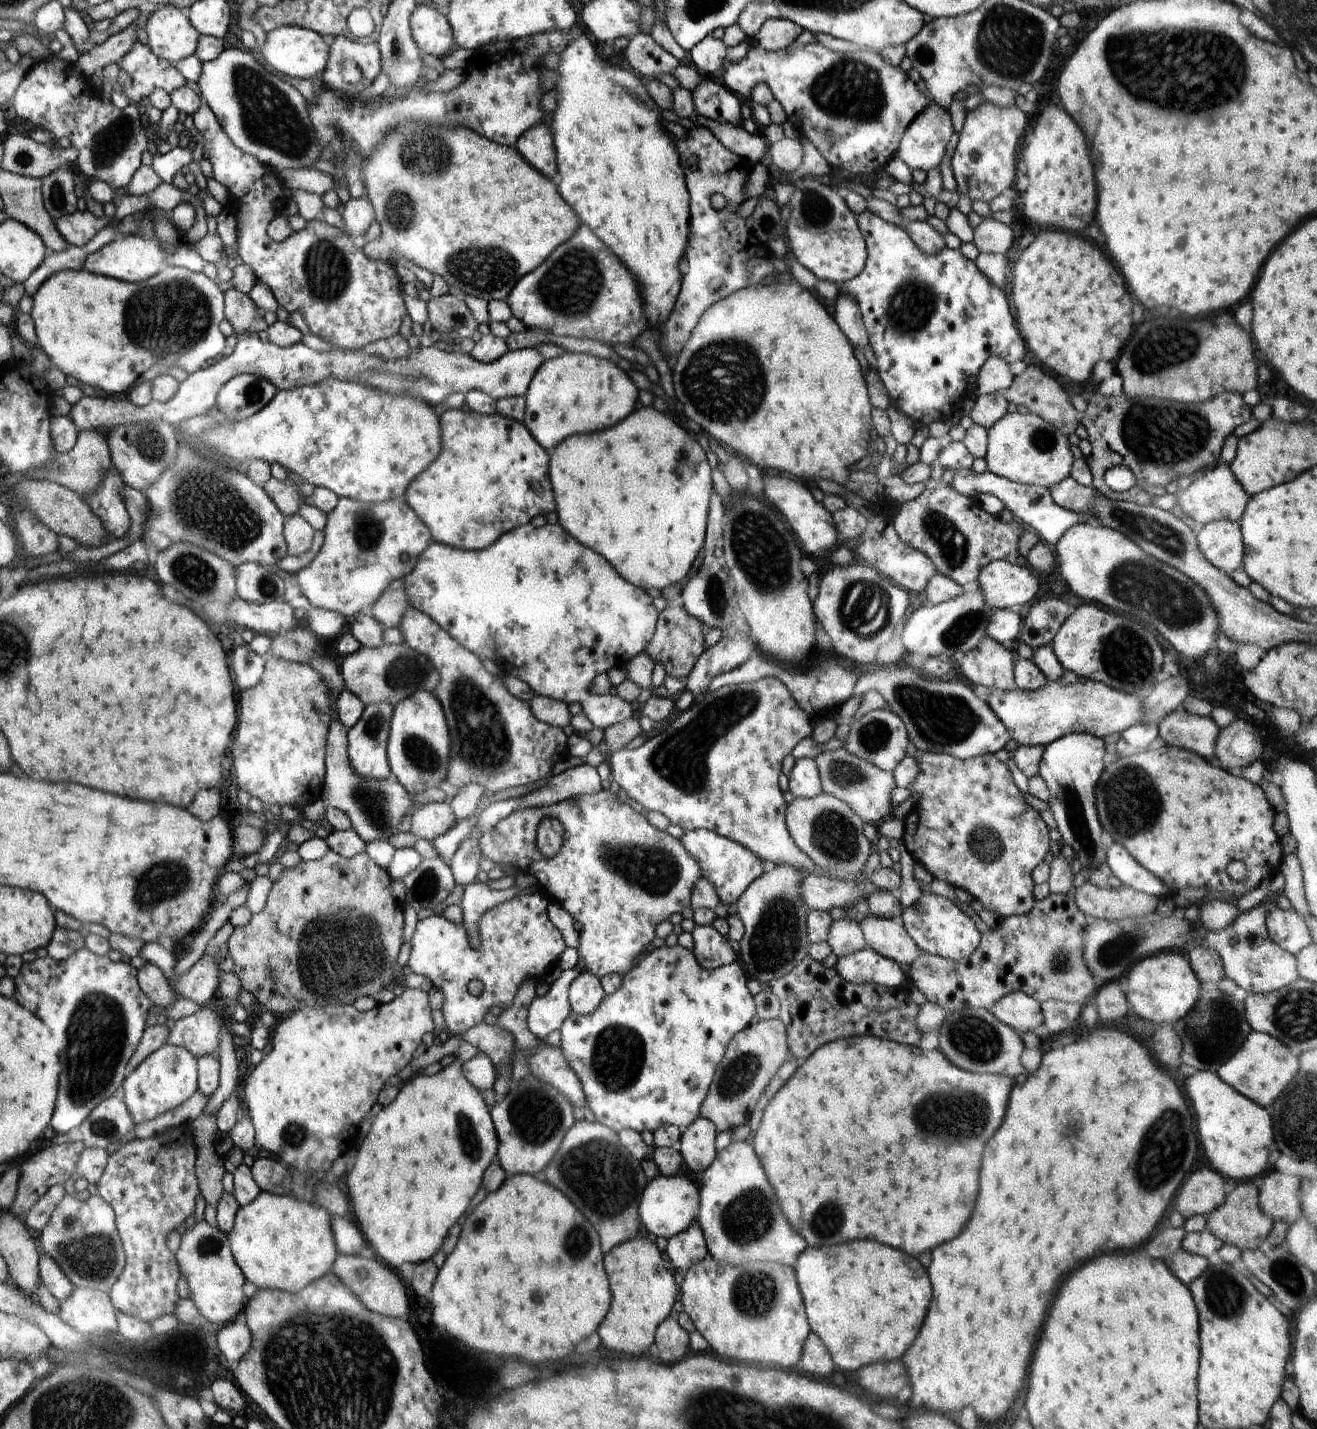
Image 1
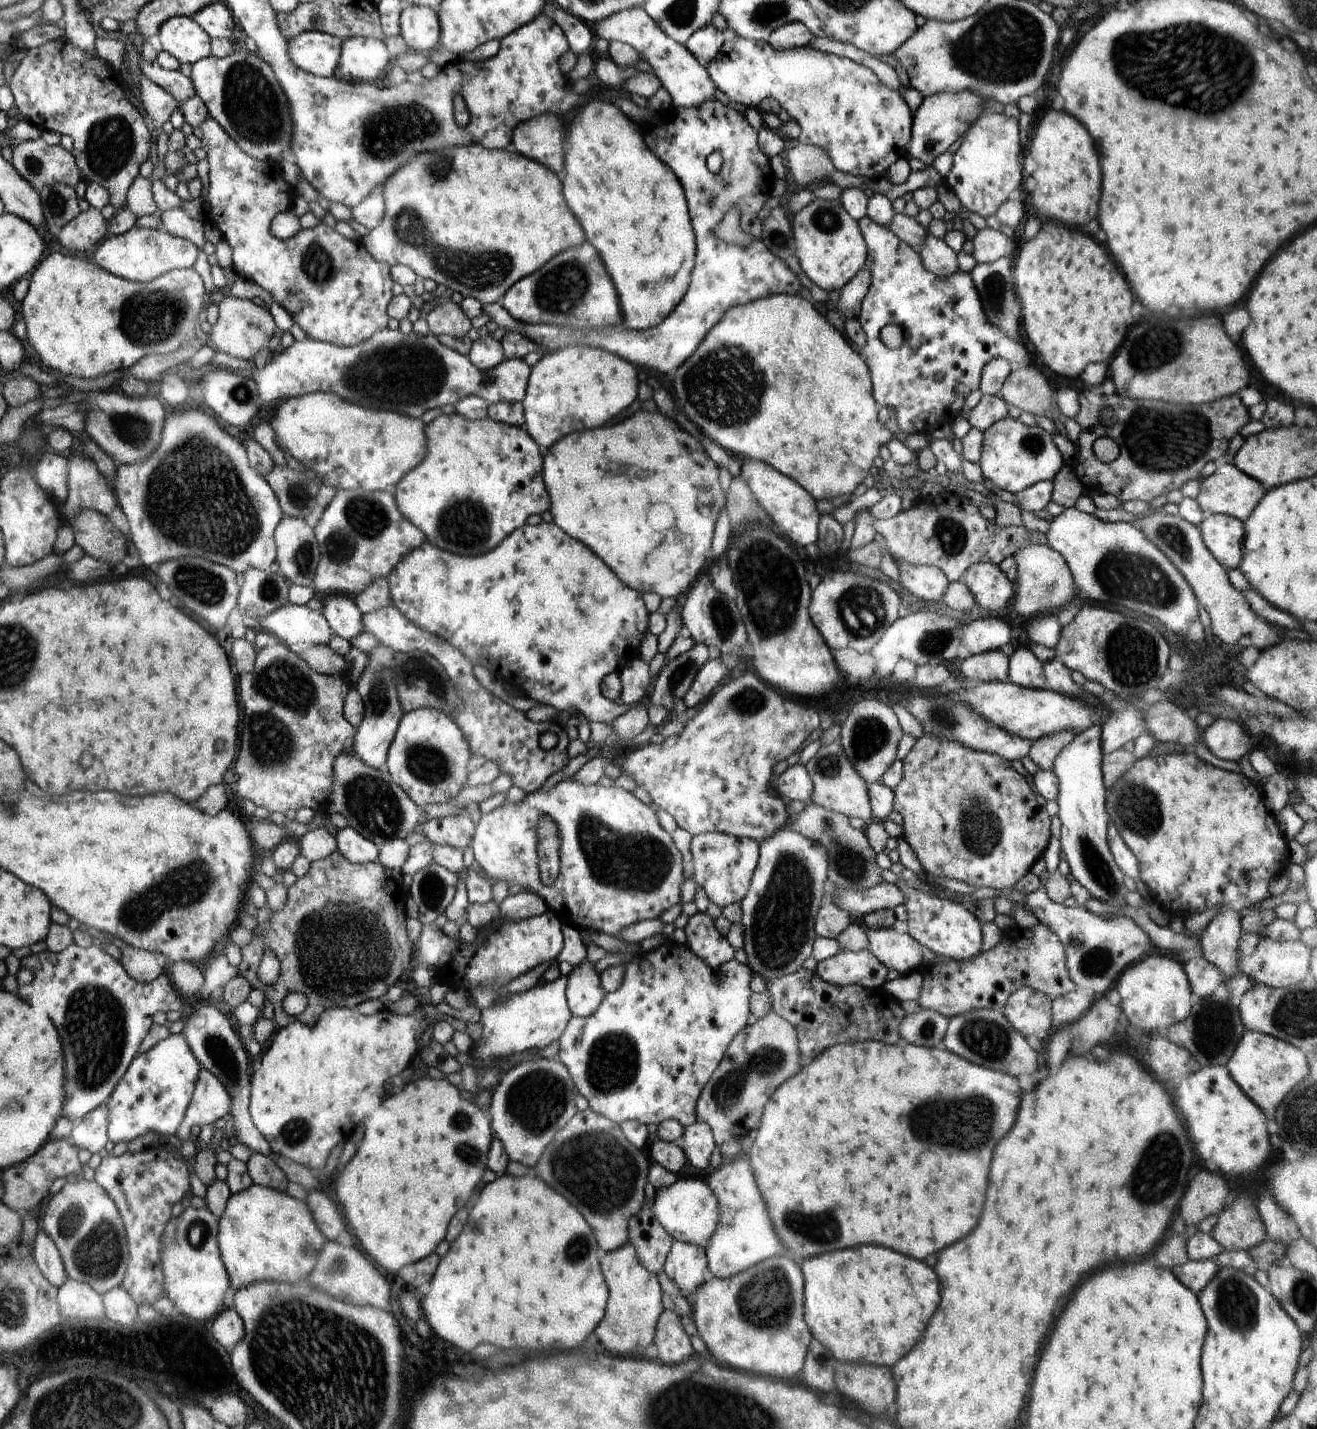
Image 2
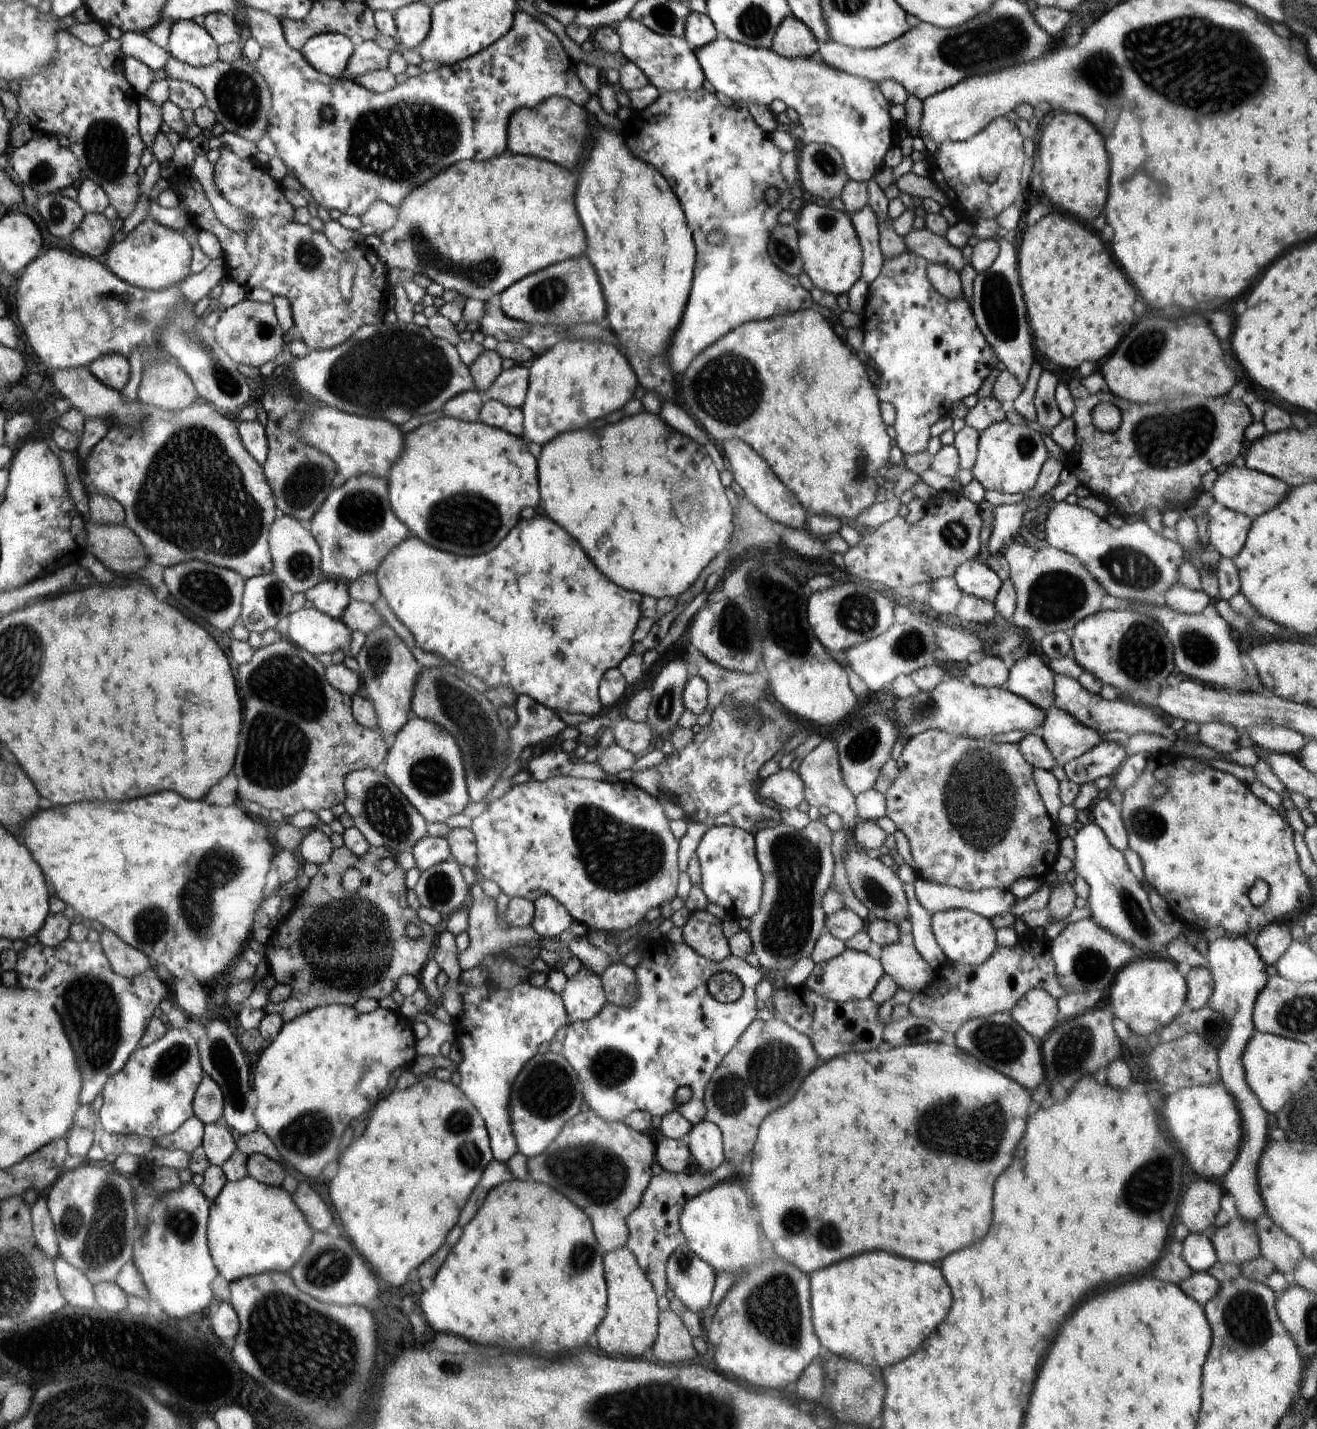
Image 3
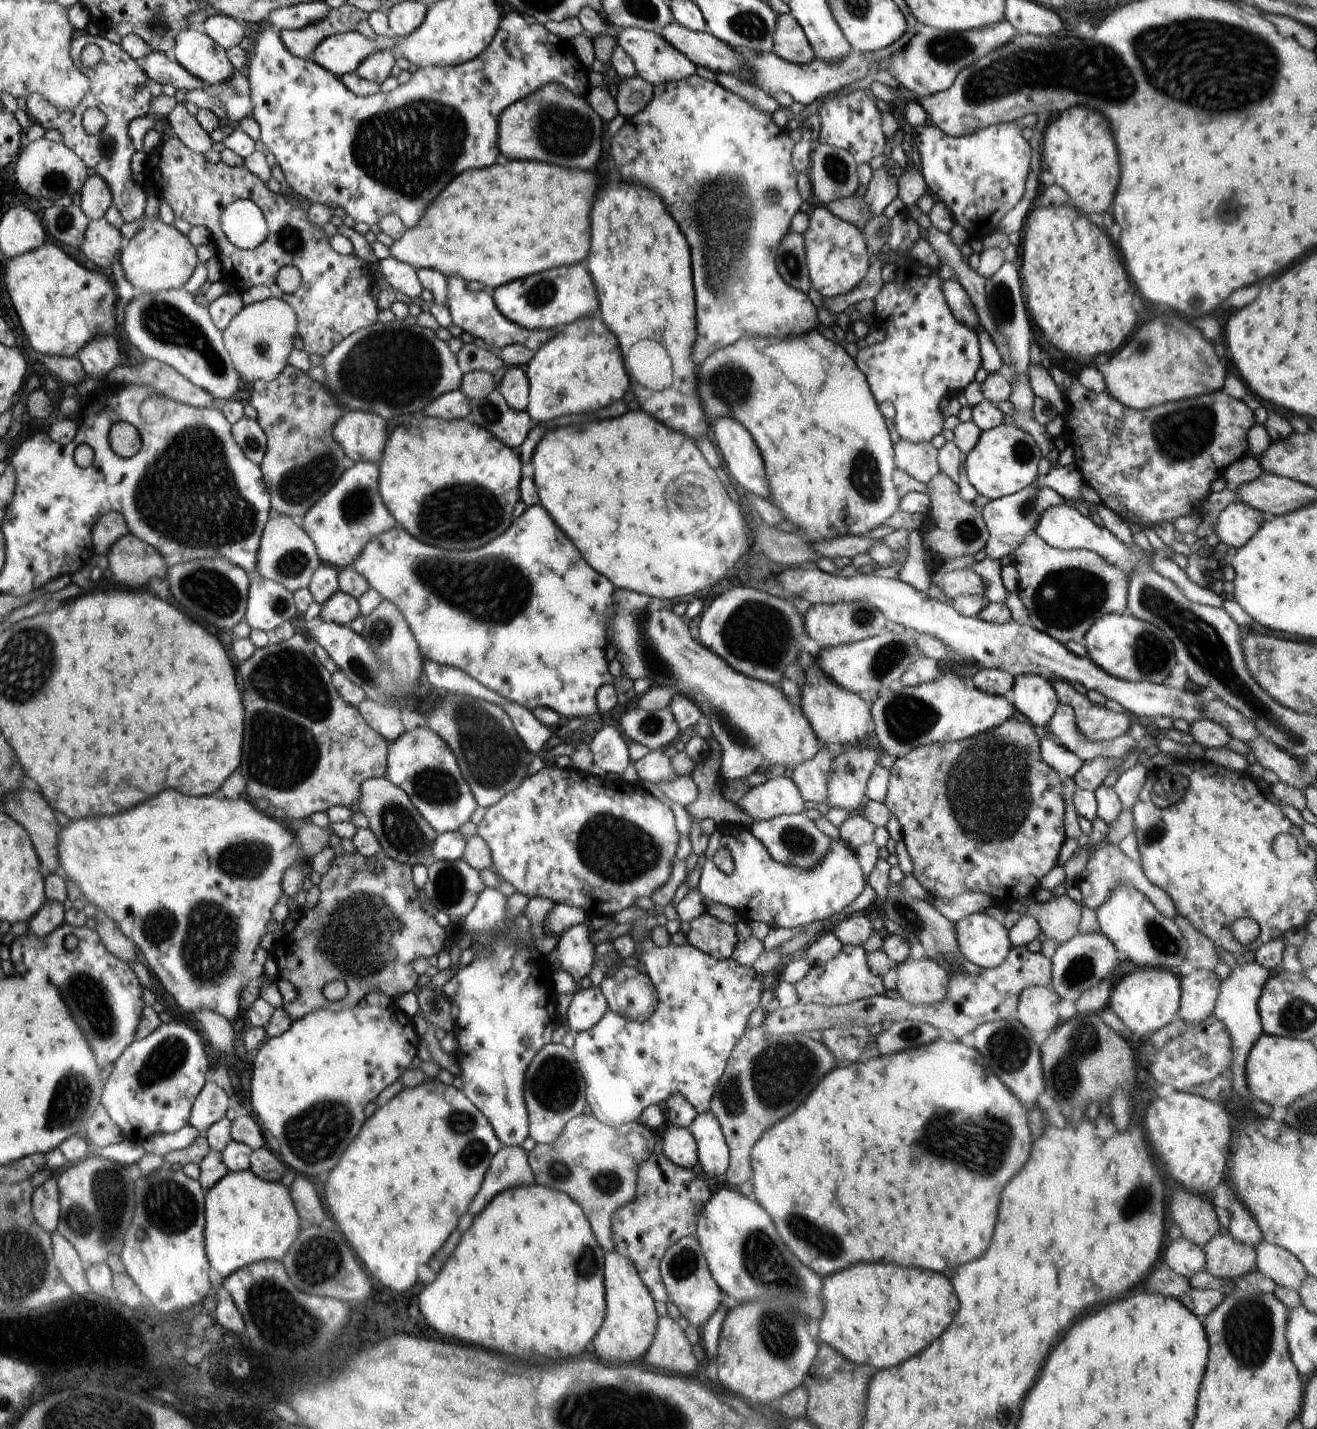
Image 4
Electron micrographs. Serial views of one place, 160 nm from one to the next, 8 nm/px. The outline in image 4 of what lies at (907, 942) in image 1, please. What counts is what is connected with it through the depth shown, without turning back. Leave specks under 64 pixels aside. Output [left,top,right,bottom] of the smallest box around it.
[897,956,949,1007]

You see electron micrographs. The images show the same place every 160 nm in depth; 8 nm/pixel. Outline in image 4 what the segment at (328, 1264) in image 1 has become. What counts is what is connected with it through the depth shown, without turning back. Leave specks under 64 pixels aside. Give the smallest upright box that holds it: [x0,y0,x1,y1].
[205,1169,303,1278]

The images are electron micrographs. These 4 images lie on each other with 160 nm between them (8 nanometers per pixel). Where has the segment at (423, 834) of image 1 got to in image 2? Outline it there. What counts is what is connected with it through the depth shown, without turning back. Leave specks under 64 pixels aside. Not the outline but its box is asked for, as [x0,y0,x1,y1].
[423,815,475,851]

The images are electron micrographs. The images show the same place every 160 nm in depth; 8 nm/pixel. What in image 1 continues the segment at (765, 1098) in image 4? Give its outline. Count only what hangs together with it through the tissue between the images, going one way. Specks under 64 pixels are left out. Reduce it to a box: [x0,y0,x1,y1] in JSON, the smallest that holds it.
[699,1019,792,1133]

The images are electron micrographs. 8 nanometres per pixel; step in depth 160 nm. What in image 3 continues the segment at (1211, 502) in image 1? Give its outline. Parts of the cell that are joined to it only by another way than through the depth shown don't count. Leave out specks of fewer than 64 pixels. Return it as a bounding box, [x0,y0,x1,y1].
[1210,464,1291,520]

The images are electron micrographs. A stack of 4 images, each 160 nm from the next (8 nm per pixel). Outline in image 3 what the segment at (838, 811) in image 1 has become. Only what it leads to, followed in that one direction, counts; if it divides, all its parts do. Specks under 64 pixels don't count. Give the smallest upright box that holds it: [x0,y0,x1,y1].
[845,840,909,926]

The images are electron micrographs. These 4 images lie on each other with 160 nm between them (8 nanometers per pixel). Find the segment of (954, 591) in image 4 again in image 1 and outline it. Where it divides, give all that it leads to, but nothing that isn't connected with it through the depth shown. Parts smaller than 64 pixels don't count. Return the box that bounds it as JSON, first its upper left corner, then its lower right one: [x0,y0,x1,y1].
[978,562,1040,610]

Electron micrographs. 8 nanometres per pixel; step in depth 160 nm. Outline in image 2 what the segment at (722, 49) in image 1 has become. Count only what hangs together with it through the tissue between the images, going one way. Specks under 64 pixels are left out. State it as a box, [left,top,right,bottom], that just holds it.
[685,23,728,64]

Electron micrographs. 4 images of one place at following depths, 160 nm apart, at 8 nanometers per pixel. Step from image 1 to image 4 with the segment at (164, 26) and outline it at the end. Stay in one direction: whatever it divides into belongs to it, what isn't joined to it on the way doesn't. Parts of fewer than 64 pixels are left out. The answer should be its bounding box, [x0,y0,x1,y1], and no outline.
[175,28,235,86]

